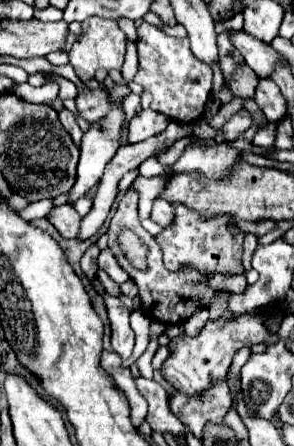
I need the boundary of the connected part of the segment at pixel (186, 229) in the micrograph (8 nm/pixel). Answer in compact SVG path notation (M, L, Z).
M175 205L175 221L171 227L163 229L161 235L157 235L157 243L163 249L163 263L169 271L179 271L185 265L197 267L203 273L245 273L241 265L241 245L243 245L243 233L233 227L235 221L231 215L221 215L215 219L205 219L197 215L195 211L189 211L183 205Z

